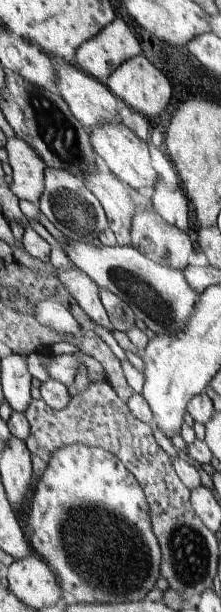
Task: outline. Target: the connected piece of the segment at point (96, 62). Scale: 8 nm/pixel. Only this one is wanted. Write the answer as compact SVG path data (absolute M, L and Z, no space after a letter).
M116 18L78 47L74 64L97 80L105 81L127 59L140 54L138 39L122 19Z

